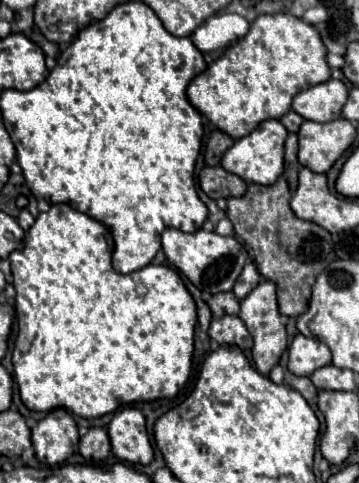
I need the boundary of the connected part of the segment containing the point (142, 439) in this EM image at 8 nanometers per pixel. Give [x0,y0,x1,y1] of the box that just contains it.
[106,408,154,464]

